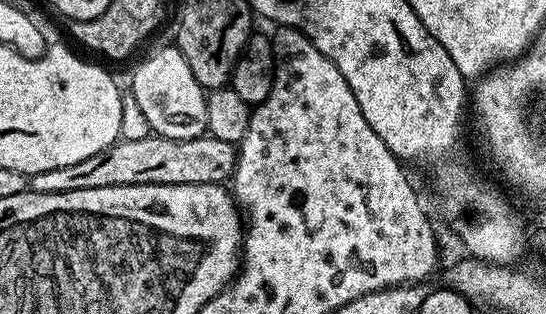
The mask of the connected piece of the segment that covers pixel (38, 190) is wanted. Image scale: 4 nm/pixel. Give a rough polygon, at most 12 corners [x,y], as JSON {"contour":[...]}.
{"contour":[[117,140],[31,175],[34,194],[227,183],[238,146]]}

